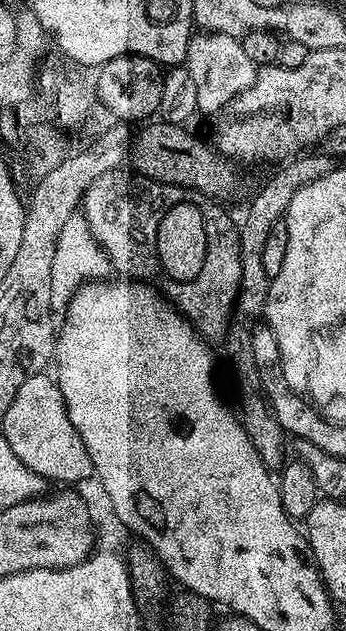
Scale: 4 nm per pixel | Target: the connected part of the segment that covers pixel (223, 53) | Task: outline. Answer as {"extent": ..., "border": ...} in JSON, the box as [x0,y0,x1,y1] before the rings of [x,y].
{"extent":[183,33,259,117],"border":[[[208,33],[194,34],[189,40],[183,65],[191,73],[191,81],[195,81],[197,111],[208,117],[216,116],[236,95],[251,86],[259,70],[258,64],[253,63],[247,53],[243,53],[243,45],[238,36]]]}

